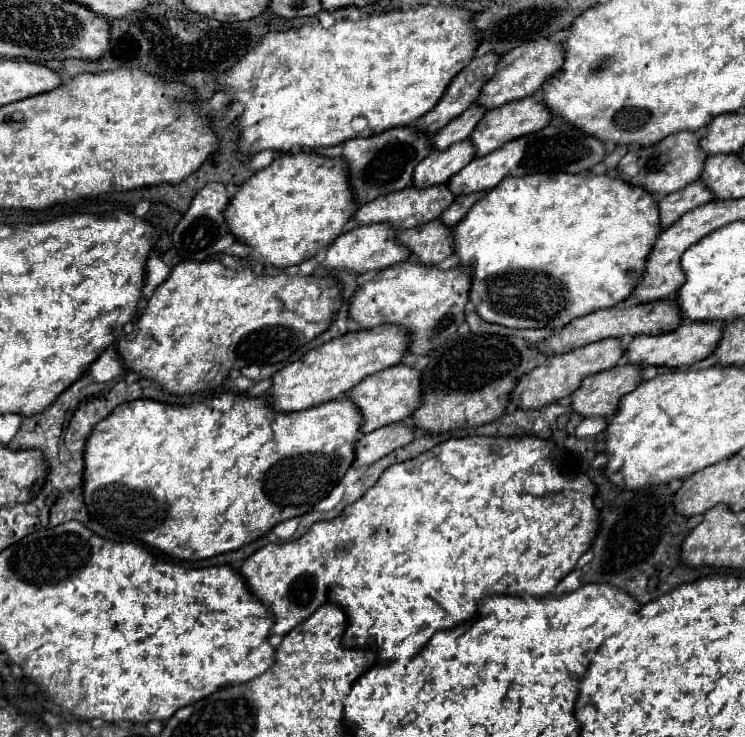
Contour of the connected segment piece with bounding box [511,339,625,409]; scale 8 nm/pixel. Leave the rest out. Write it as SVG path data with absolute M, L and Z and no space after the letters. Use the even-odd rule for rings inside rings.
M601 339L583 347L577 347L565 355L551 355L541 367L535 367L531 373L523 375L517 387L511 393L511 401L517 409L541 409L545 405L557 403L563 397L569 397L585 377L595 375L599 371L607 371L615 367L623 357L623 345L619 339Z

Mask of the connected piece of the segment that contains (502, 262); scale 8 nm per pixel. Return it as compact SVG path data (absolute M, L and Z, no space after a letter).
M565 171L535 173L535 175L525 175L525 177L509 175L497 187L493 187L489 193L485 193L485 197L481 197L481 201L475 201L475 205L453 227L453 233L451 233L453 251L459 257L459 265L471 269L471 293L469 293L471 303L475 307L483 305L483 321L513 327L513 329L545 329L545 327L559 329L577 317L589 315L603 307L613 307L615 303L627 299L635 281L637 281L637 273L643 273L645 259L647 259L657 235L659 235L659 209L651 197L651 193L647 193L641 187L627 185L625 181L621 181L617 177L593 175L591 171L583 171L577 175L565 173Z

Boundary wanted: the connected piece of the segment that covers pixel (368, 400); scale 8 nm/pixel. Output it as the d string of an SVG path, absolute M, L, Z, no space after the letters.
M407 365L387 367L375 375L365 377L351 391L347 391L347 397L355 403L355 407L363 415L363 425L359 427L361 435L365 431L371 433L379 427L385 427L385 425L411 417L411 413L419 405L419 395L421 395L421 371L415 371L413 367L407 367Z

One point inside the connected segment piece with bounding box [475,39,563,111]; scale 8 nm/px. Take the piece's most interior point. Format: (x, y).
(521, 72)

